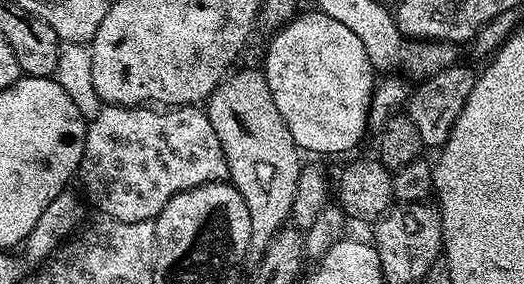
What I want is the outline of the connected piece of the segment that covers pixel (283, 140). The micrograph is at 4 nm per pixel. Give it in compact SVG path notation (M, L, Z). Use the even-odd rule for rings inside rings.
M258 67L232 71L211 91L205 101L205 111L217 138L221 138L221 150L227 159L227 175L230 183L245 198L249 210L249 250L247 260L258 262L265 254L269 242L291 219L291 207L297 192L301 149L293 142L277 102L269 90L269 82Z

